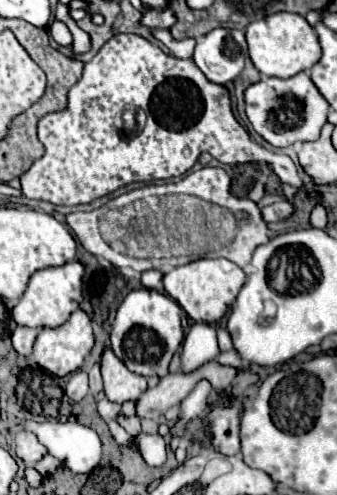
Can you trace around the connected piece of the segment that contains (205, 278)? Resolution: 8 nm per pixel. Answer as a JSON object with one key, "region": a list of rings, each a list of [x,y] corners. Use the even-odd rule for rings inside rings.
{"region":[[[212,258],[212,260],[196,260],[178,268],[172,268],[162,278],[166,294],[176,300],[186,314],[196,322],[218,322],[234,304],[240,288],[246,282],[246,274],[240,266],[234,266],[234,262],[226,258]]]}

